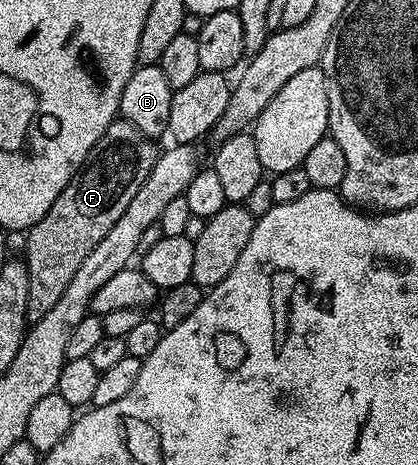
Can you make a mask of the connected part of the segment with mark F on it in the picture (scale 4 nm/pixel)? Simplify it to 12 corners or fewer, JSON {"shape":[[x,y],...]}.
{"shape":[[110,122],[28,229],[27,314],[59,303],[159,155]]}

